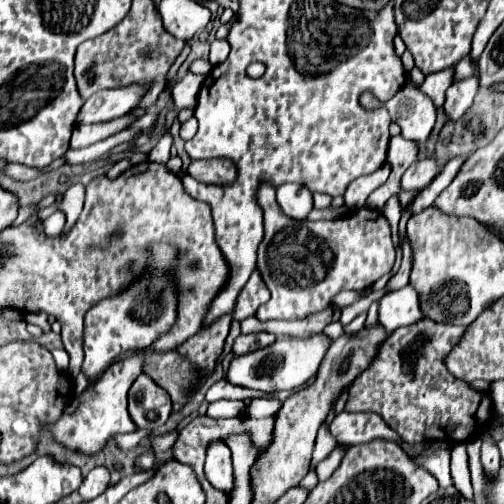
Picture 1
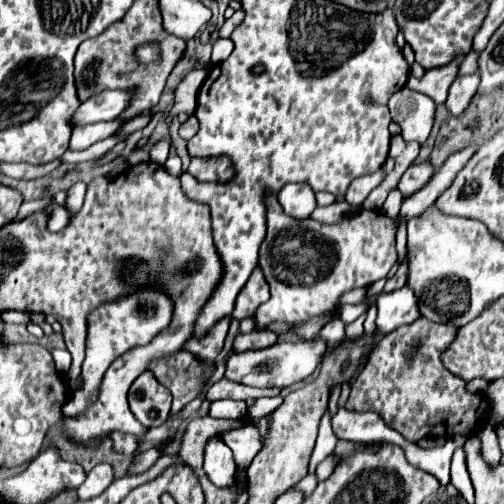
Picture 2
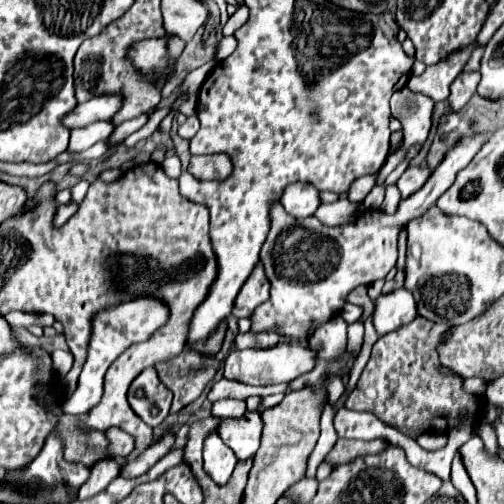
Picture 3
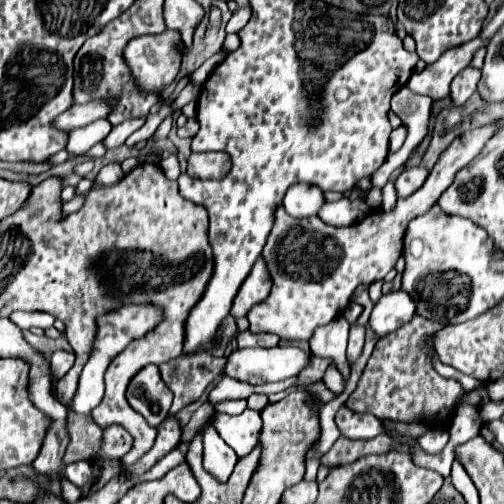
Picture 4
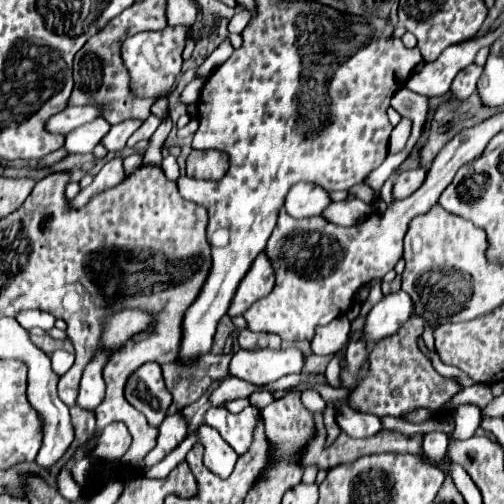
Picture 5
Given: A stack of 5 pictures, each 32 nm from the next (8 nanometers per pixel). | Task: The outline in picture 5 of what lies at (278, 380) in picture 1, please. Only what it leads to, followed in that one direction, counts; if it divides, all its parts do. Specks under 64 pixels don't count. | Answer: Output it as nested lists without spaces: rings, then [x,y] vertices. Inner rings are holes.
[[[290,346],[278,350],[238,350],[232,354],[228,372],[250,384],[270,384],[282,376],[298,374],[304,366],[304,354]]]

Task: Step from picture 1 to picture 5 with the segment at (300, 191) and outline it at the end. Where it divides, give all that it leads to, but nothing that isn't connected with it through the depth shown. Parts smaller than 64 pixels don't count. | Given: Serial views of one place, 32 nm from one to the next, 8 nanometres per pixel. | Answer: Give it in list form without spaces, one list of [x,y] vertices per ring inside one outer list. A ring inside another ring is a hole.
[[[300,182],[290,188],[284,208],[292,218],[310,218],[322,214],[322,210],[330,204],[328,192],[316,184]]]

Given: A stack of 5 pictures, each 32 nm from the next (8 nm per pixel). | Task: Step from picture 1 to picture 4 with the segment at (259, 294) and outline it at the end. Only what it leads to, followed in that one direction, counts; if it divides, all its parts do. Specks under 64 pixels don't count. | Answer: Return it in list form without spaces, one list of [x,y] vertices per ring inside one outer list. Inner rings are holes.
[[[258,258],[258,262],[252,268],[252,272],[244,280],[244,284],[240,286],[230,314],[236,316],[236,318],[246,316],[252,306],[256,306],[256,304],[260,304],[260,302],[264,302],[268,298],[270,288],[272,288],[272,280],[268,276],[266,264],[264,264],[262,258]]]

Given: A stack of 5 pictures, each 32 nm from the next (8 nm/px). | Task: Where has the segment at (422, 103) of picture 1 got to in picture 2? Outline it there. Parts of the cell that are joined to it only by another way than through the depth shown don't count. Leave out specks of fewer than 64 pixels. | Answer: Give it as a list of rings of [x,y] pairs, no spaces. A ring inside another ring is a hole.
[[[404,86],[388,100],[388,108],[392,120],[400,124],[406,140],[424,142],[428,138],[434,126],[434,110],[436,110],[432,98]]]

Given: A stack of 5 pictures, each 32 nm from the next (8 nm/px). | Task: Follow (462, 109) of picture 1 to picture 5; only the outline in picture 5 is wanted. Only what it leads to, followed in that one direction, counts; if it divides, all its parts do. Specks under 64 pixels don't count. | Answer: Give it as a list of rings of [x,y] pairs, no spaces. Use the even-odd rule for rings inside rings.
[[[470,64],[464,70],[458,72],[458,76],[452,82],[452,94],[456,100],[466,100],[474,90],[476,90],[476,82],[482,76],[482,66]]]

